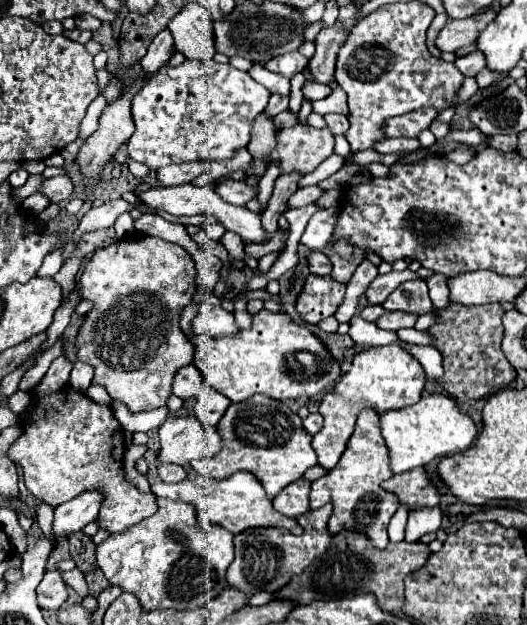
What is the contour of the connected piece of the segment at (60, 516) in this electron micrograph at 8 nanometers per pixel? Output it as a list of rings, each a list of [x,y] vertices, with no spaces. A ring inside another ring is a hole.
[[[98,489],[86,491],[78,497],[74,497],[68,503],[62,503],[54,509],[54,535],[70,535],[78,529],[84,529],[90,521],[98,517],[100,505],[104,503],[104,495]]]

